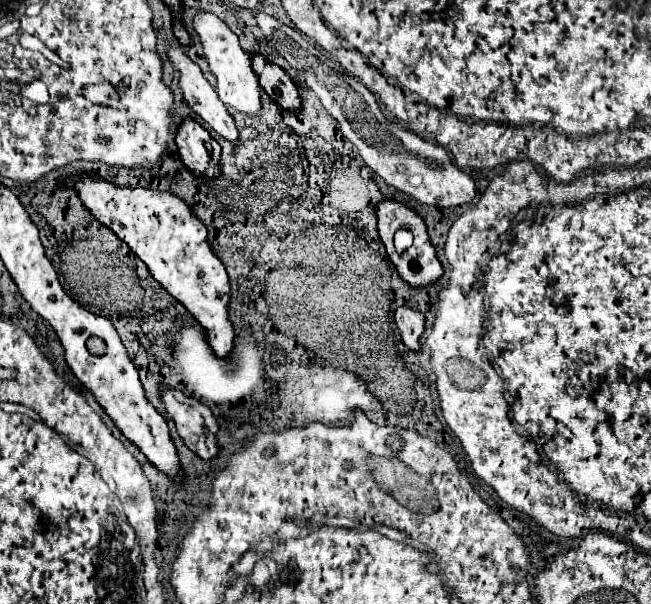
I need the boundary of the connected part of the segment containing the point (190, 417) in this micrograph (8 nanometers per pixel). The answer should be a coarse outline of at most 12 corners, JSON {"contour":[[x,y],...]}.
{"contour":[[162,387],[162,401],[186,447],[214,459],[218,421],[198,399]]}

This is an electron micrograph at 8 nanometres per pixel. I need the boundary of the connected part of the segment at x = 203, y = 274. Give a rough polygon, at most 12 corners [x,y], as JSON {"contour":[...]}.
{"contour":[[88,173],[86,209],[128,243],[228,359],[226,267],[172,193]]}

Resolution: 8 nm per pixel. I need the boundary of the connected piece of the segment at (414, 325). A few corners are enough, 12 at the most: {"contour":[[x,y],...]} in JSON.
{"contour":[[396,309],[396,325],[408,349],[420,351],[424,315]]}

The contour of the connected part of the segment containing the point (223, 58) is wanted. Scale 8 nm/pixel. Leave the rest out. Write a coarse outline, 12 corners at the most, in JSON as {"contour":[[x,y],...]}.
{"contour":[[212,13],[194,29],[218,79],[220,101],[258,115],[260,85],[250,53]]}

